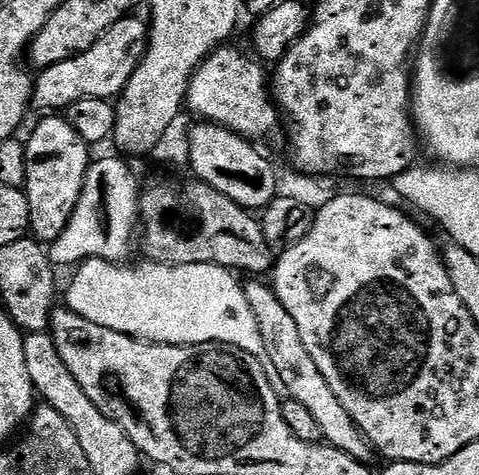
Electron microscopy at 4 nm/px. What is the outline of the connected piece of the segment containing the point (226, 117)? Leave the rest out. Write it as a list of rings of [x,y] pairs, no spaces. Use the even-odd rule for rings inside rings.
[[[221,46],[207,56],[192,75],[188,87],[187,111],[209,124],[221,124],[245,138],[268,136],[274,128],[276,108],[270,93],[270,80],[264,77],[265,65],[232,46]]]

